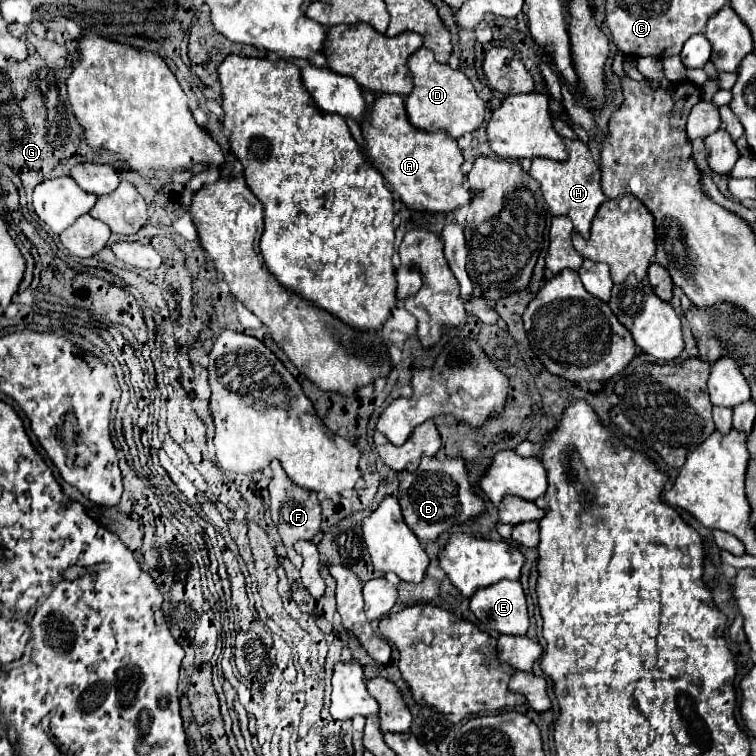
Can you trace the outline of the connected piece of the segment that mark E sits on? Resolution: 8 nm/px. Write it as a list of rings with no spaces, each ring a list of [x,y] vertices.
[[[500,580],[476,590],[470,598],[470,610],[484,626],[500,634],[524,636],[528,632],[526,596],[518,580]]]

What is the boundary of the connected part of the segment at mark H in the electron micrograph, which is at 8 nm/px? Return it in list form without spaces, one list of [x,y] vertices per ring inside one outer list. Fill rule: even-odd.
[[[566,140],[568,148],[568,160],[548,160],[548,158],[534,158],[530,176],[536,178],[542,186],[542,194],[548,202],[548,208],[554,216],[568,216],[574,222],[574,230],[588,238],[590,234],[590,222],[600,208],[600,204],[606,200],[606,196],[600,190],[600,168],[596,166],[588,146],[580,140]]]

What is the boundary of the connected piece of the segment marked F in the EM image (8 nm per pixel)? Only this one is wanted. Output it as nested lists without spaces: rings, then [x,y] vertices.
[[[272,462],[272,482],[270,482],[270,510],[272,510],[272,520],[278,528],[278,534],[288,550],[288,558],[292,560],[292,564],[296,568],[302,566],[302,558],[294,552],[294,542],[296,540],[312,540],[314,534],[320,530],[320,504],[316,498],[316,492],[300,488],[298,484],[294,484],[288,474],[284,474],[284,468],[280,466],[280,462]]]

